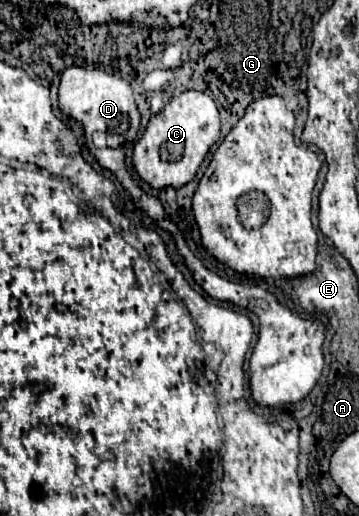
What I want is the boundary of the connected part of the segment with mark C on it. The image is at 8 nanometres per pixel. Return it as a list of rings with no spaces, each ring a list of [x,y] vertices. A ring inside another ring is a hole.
[[[188,90],[172,98],[162,112],[150,118],[144,136],[132,152],[134,170],[152,188],[182,188],[194,180],[204,156],[219,138],[220,116],[216,102],[204,92]]]

